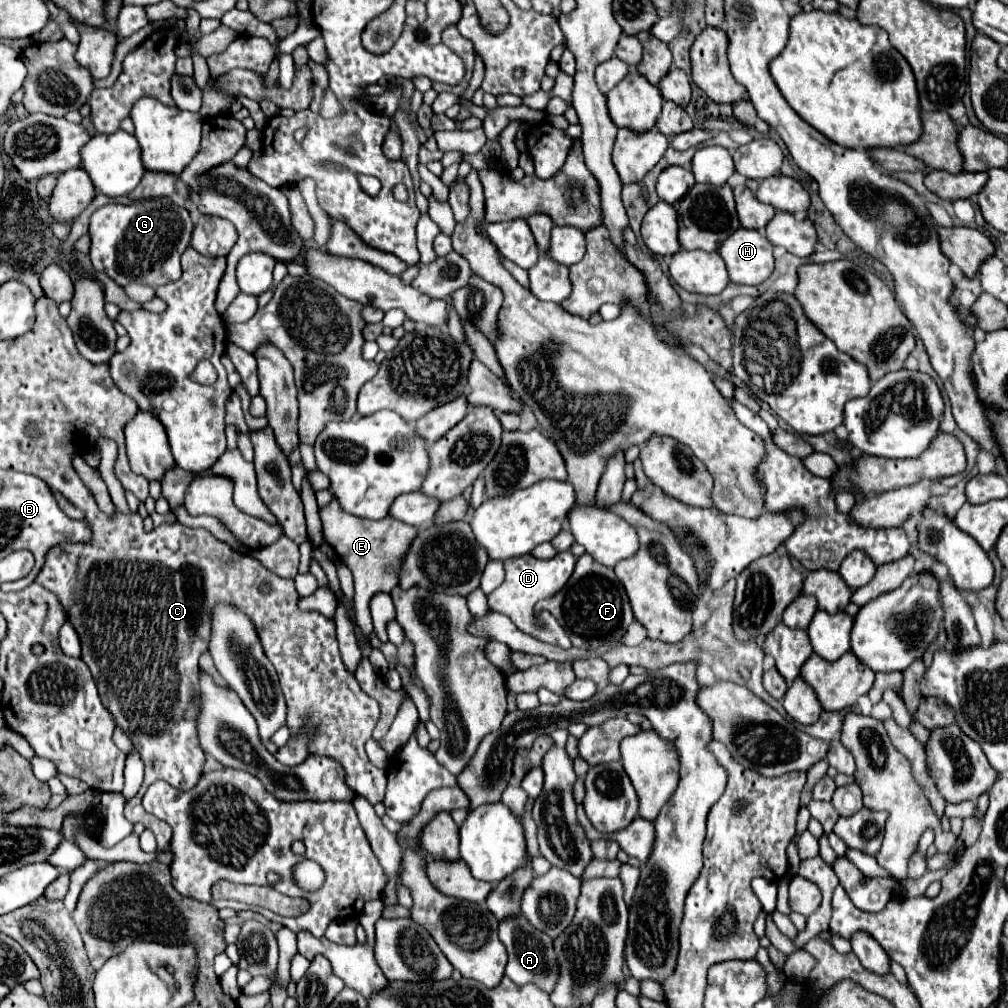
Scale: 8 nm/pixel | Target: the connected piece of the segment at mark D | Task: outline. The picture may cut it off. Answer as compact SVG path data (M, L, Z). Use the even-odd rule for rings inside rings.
M560 552L550 560L540 560L540 558L534 558L530 554L506 560L504 562L506 580L492 594L488 594L488 606L494 612L506 614L518 626L518 630L522 630L522 632L526 632L542 642L556 644L560 648L570 648L570 640L568 640L566 632L560 628L560 624L556 624L556 618L548 610L540 610L536 616L534 606L544 598L552 598L568 582L568 578L574 572L574 564L576 564L576 558L570 552ZM536 618L540 618L544 622L544 626L540 626L536 622Z

